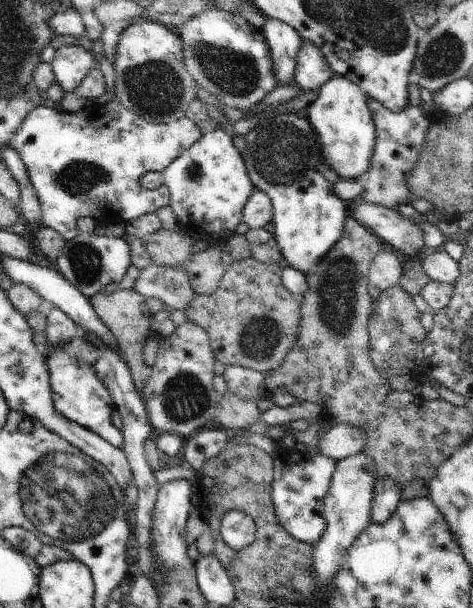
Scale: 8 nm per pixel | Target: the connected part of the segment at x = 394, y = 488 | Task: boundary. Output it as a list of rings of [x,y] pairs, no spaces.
[[[391,477],[380,478],[374,488],[371,523],[387,522],[401,502],[403,486],[394,483]]]

